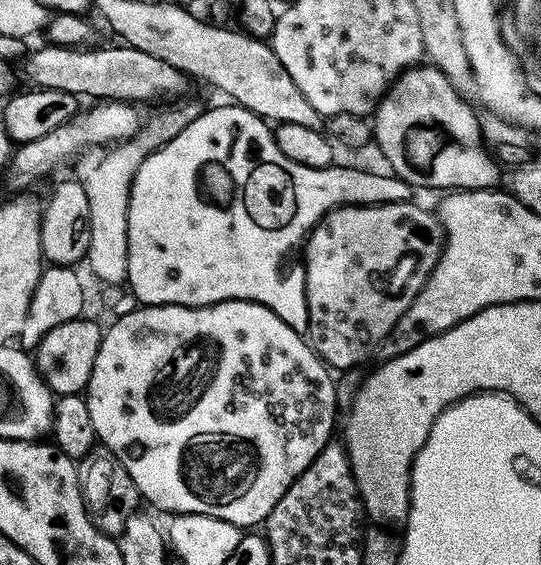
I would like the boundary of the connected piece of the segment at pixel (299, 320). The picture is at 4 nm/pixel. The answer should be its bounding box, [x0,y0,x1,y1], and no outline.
[126,103,414,335]

